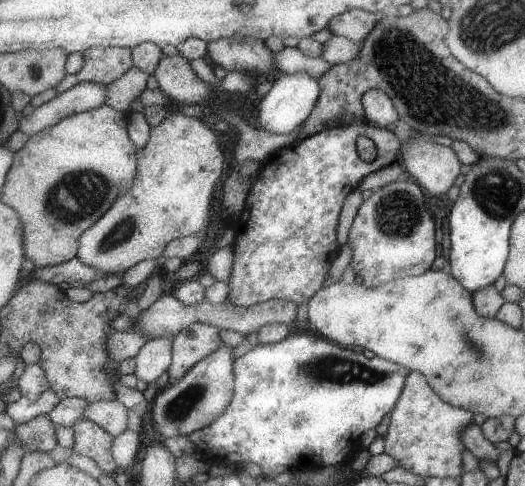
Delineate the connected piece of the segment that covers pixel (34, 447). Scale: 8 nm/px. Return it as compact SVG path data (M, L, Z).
M48 415L39 416L31 423L17 426L16 434L28 453L47 453L60 445L58 428Z

